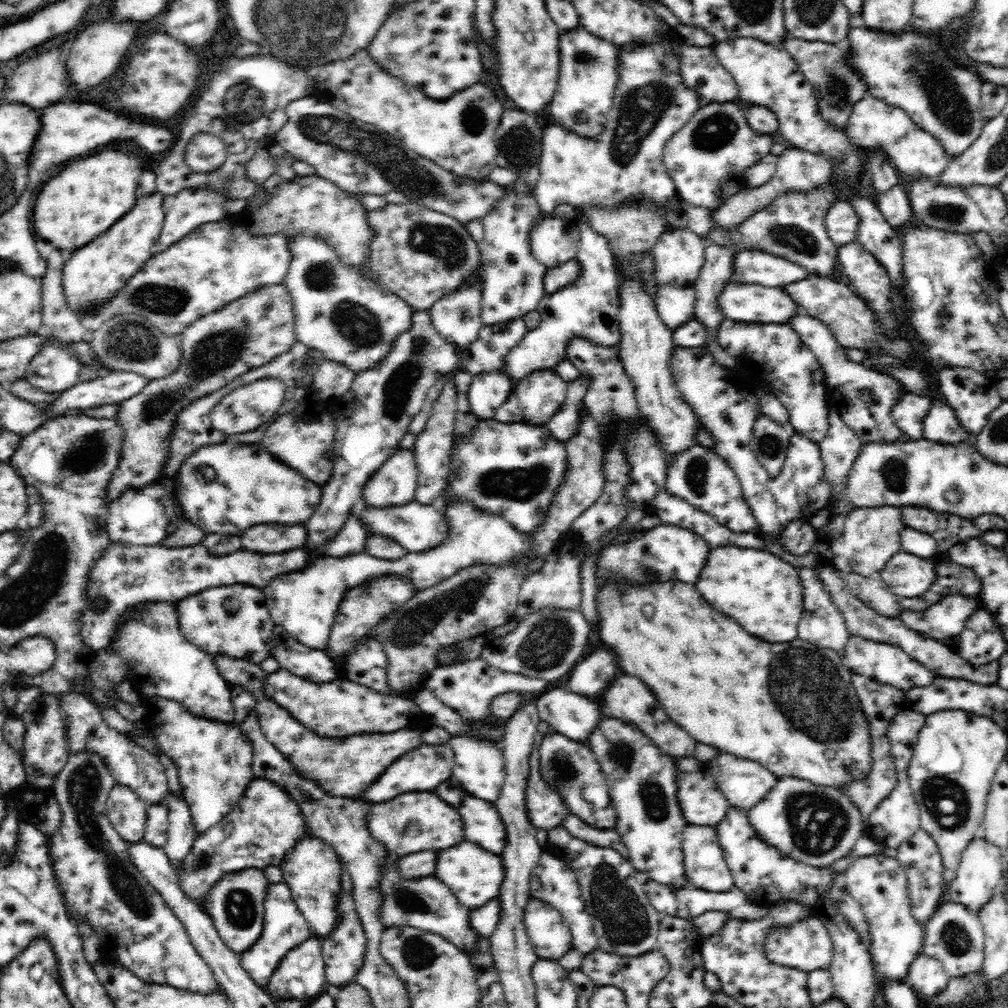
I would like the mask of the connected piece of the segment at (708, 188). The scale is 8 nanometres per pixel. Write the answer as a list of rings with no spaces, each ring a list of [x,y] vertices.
[[[736,102],[702,103],[700,110],[666,142],[662,160],[676,183],[676,193],[679,197],[688,204],[714,210],[724,204],[724,201],[737,190],[747,188],[745,184],[747,170],[760,158],[771,153],[770,148],[781,141],[779,134],[780,132],[764,134],[754,130],[754,127],[750,126],[746,120],[746,110],[742,104],[736,104]]]

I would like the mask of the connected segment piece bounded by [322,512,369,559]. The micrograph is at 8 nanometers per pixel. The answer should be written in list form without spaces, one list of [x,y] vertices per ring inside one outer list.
[[[354,512],[338,536],[323,549],[323,553],[332,558],[342,559],[356,554],[366,553],[366,542],[368,542],[369,533],[365,530],[364,523],[357,519]]]

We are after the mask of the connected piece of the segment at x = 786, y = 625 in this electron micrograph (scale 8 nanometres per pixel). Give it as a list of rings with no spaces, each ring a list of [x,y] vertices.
[[[750,547],[718,548],[712,550],[696,586],[716,610],[734,618],[748,634],[772,644],[798,639],[796,628],[804,612],[804,585],[798,570],[782,558]]]

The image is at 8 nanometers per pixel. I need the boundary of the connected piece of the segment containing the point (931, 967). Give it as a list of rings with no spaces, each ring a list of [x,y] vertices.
[[[920,954],[910,966],[906,982],[920,995],[937,995],[952,979],[944,966],[935,958]]]

